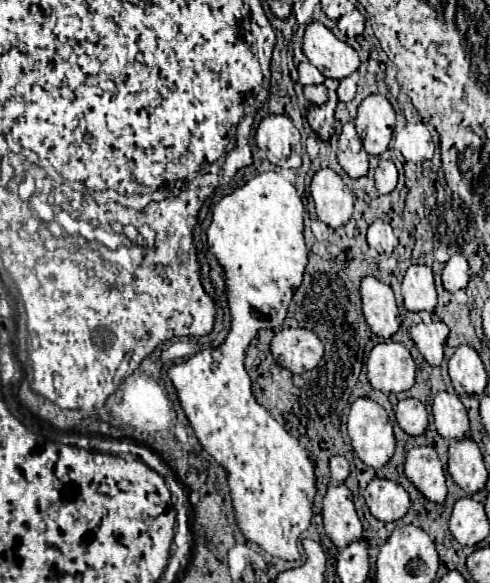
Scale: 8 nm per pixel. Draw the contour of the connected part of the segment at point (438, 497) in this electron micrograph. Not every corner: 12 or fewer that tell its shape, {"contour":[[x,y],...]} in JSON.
{"contour":[[433,447],[407,453],[405,475],[433,503],[447,495]]}

